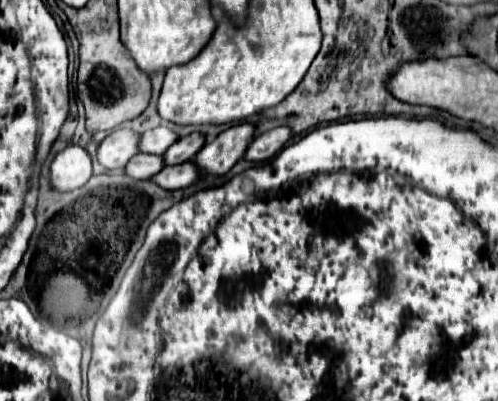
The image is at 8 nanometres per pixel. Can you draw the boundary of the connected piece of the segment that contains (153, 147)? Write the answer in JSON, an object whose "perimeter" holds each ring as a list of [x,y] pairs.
{"perimeter":[[[154,128],[154,130],[146,130],[140,136],[140,152],[146,154],[164,154],[172,144],[176,142],[174,132],[170,132],[168,128]]]}

